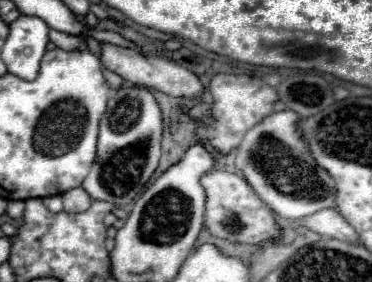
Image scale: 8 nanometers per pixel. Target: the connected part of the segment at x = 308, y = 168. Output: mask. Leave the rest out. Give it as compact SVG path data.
M286 109L270 113L262 123L256 123L242 139L236 155L236 167L244 173L246 181L264 199L270 209L282 219L302 219L320 209L332 207L334 201L334 181L330 175L318 167L296 129L298 113Z

